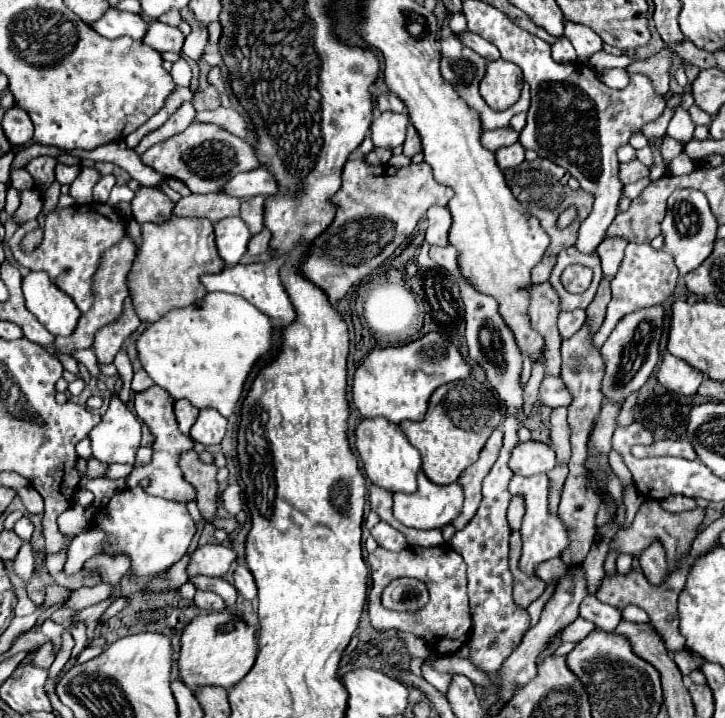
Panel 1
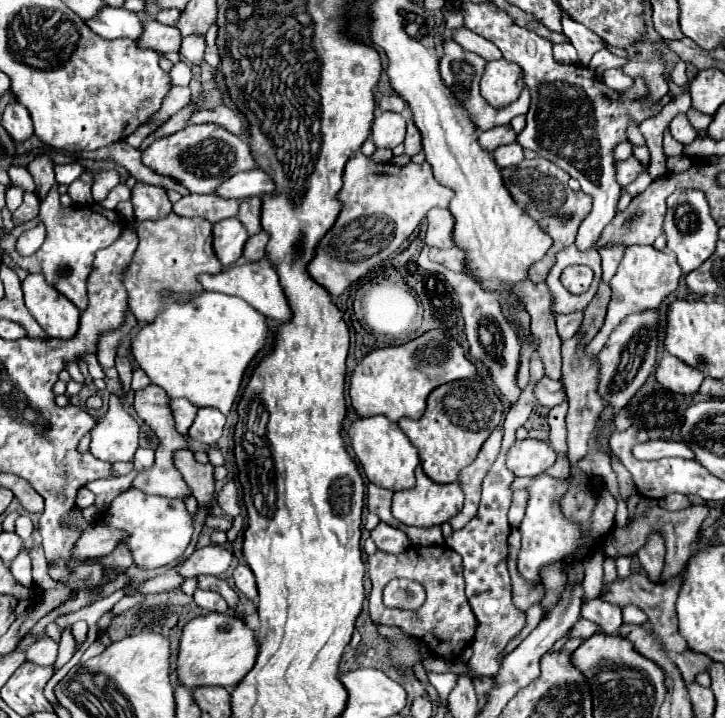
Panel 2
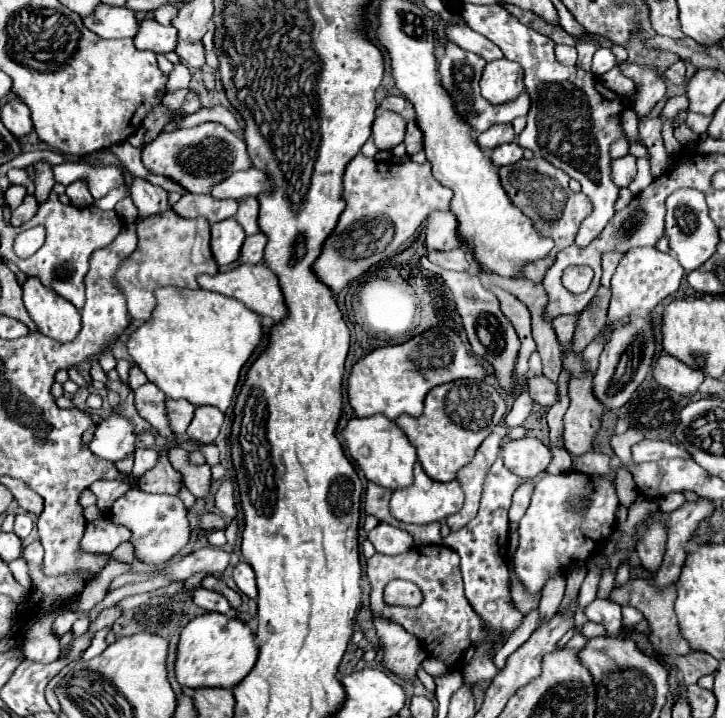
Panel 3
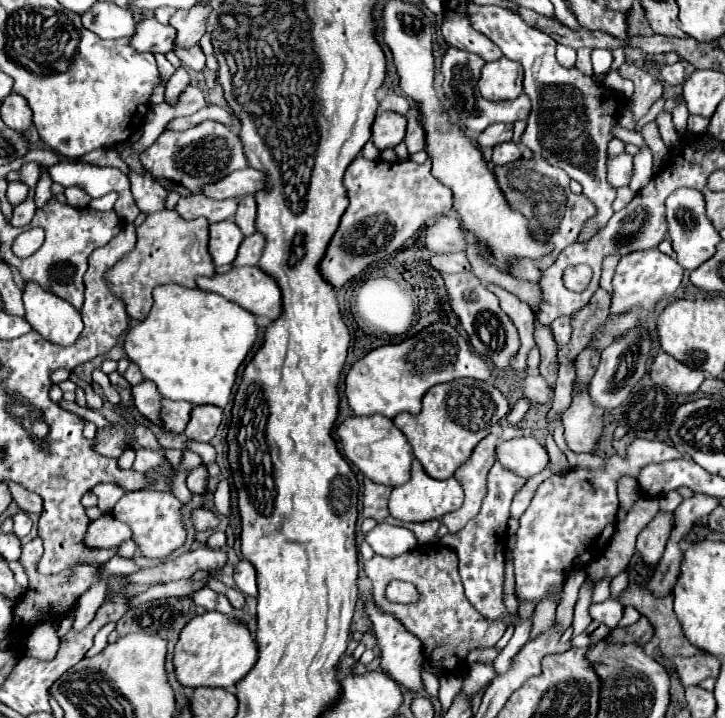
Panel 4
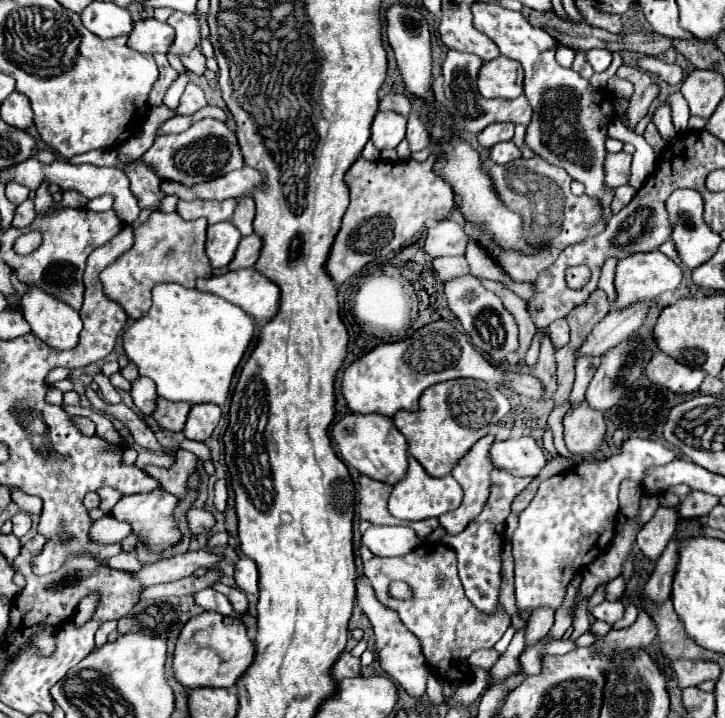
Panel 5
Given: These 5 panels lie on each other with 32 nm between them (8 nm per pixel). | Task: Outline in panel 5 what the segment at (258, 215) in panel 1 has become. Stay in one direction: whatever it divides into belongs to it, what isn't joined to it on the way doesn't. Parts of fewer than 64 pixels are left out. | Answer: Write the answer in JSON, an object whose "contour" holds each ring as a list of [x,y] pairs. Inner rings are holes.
{"contour":[[[244,196],[238,200],[238,206],[236,206],[236,212],[232,216],[232,222],[234,226],[242,232],[242,236],[250,236],[254,232],[252,228],[252,220],[254,220],[254,200],[252,196]]]}

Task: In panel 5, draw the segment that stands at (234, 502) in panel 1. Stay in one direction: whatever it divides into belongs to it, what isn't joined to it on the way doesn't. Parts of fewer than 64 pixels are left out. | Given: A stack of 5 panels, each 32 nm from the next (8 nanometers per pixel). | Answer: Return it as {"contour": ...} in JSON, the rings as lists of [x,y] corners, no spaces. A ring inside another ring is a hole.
{"contour":[[[218,480],[216,482],[216,508],[220,512],[224,512],[226,502],[228,502],[228,484],[226,484],[226,480]]]}

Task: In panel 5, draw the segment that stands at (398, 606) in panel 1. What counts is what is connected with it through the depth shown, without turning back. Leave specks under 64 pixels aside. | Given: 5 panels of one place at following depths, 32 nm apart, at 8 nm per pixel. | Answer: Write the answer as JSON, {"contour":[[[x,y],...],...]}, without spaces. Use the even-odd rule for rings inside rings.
{"contour":[[[392,582],[388,592],[392,598],[406,598],[406,600],[412,598],[412,590],[408,588],[408,584],[402,584],[402,582]]]}

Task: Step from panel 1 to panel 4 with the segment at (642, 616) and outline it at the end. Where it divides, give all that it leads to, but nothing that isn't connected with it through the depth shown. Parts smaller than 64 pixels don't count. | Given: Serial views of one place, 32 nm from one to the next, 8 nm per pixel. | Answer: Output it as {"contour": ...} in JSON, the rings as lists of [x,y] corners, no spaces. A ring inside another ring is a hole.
{"contour":[[[626,606],[626,608],[624,608],[624,616],[622,616],[622,620],[620,620],[620,628],[632,626],[636,620],[640,620],[640,616],[642,616],[642,614],[640,614],[636,608]]]}

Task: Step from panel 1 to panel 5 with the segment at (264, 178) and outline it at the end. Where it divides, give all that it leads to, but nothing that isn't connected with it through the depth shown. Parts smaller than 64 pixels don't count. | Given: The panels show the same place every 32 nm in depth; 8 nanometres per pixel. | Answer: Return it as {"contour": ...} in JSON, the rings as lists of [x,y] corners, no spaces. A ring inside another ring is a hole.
{"contour":[[[244,166],[240,170],[234,170],[218,180],[212,182],[202,182],[192,188],[180,184],[180,182],[162,182],[160,188],[166,194],[176,194],[182,200],[194,200],[194,198],[204,198],[204,200],[226,200],[226,198],[240,198],[244,194],[250,194],[256,186],[262,184],[262,174],[256,172],[250,166]]]}

